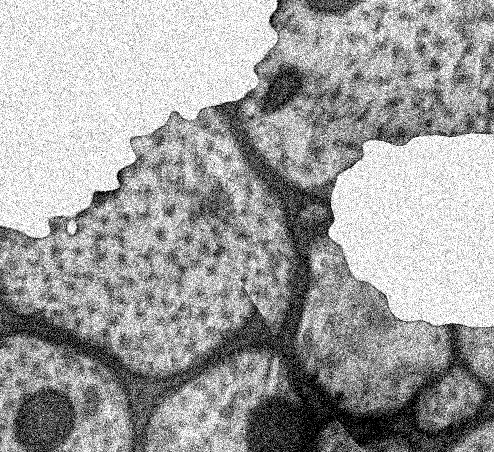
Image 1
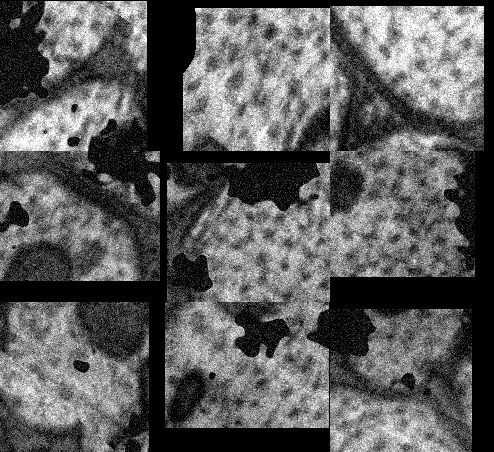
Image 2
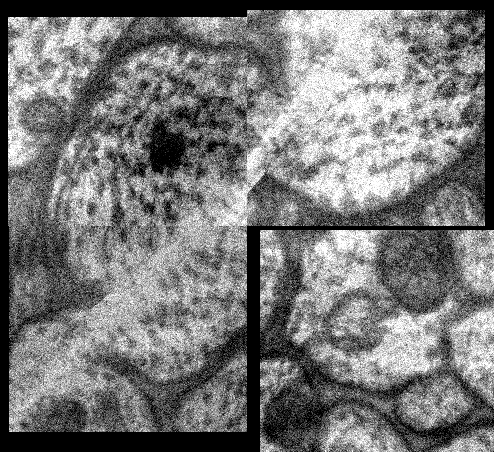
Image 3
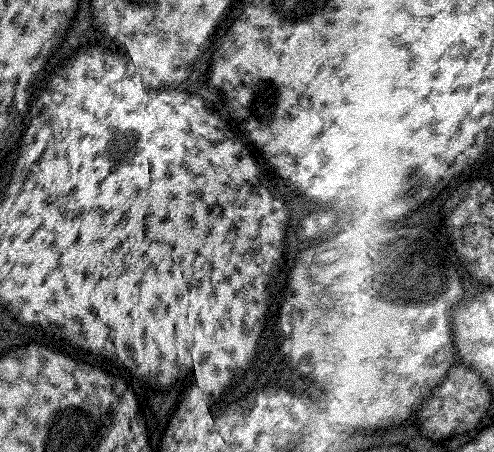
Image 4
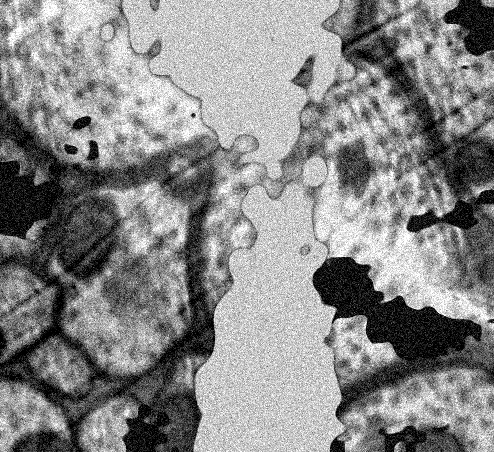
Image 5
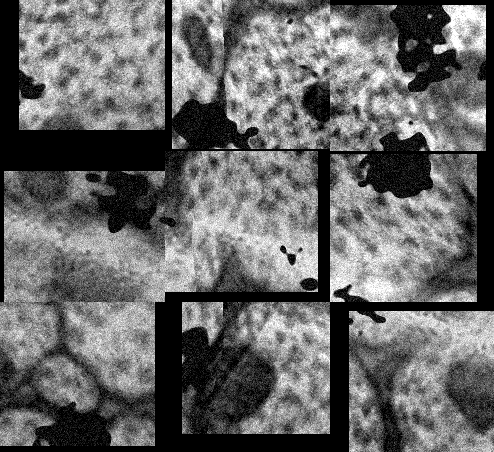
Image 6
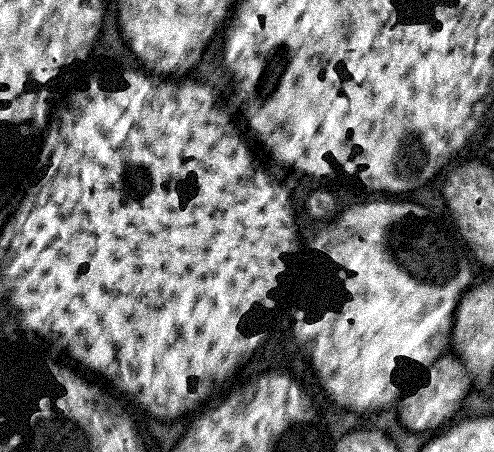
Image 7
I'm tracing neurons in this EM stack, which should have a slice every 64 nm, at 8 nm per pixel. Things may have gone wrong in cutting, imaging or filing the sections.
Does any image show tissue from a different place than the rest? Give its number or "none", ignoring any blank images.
none

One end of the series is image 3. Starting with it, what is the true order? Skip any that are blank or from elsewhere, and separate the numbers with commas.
3, 5, 1, 2, 4, 7, 6

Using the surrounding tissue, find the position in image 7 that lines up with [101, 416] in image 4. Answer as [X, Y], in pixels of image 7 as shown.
[91, 430]

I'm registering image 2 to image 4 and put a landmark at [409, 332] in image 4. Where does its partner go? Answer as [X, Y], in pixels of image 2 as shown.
[110, 382]

